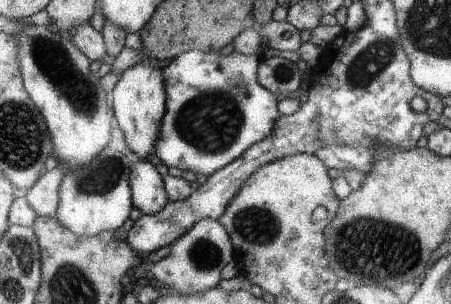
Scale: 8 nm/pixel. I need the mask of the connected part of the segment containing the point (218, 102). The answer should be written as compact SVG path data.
M195 49L182 52L166 62L161 68L165 112L157 130L157 138L153 142L155 156L167 167L190 170L205 178L233 162L234 158L241 156L255 142L263 140L279 118L280 113L276 106L281 98L271 94L257 82L256 70L259 62L260 55L222 55L218 51L201 52Z

